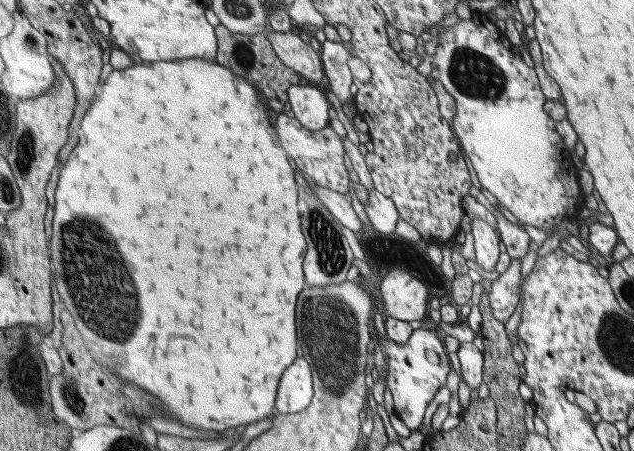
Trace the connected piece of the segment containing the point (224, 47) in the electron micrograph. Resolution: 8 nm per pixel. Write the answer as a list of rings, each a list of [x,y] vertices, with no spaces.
[[[220,23],[215,27],[219,37],[219,50],[217,62],[232,68],[236,75],[246,78],[250,83],[256,84],[258,89],[267,99],[266,105],[275,114],[281,113],[288,103],[288,89],[292,86],[304,83],[304,77],[294,68],[288,67],[278,55],[271,39],[264,34],[244,35],[230,31],[228,27]]]

